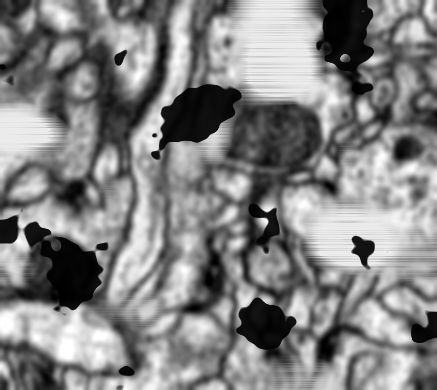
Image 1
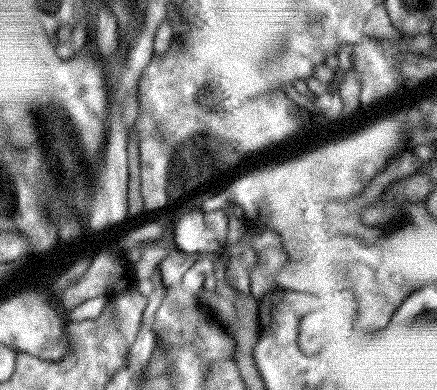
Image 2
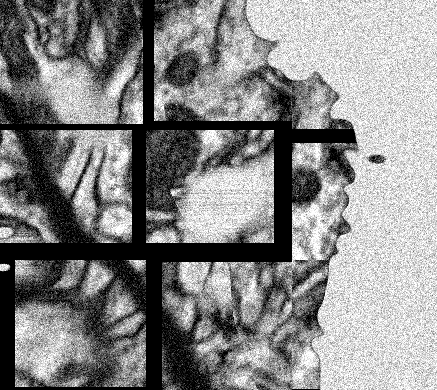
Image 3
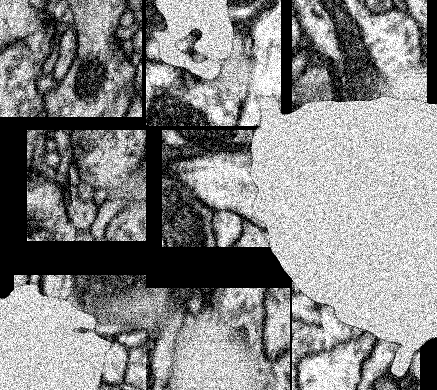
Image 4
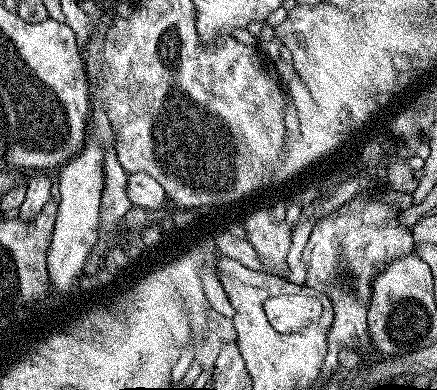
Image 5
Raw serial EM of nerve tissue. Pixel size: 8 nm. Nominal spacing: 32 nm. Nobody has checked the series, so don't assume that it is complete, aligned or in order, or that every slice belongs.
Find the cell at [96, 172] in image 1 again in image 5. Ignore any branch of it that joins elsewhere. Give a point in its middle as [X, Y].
[38, 191]

